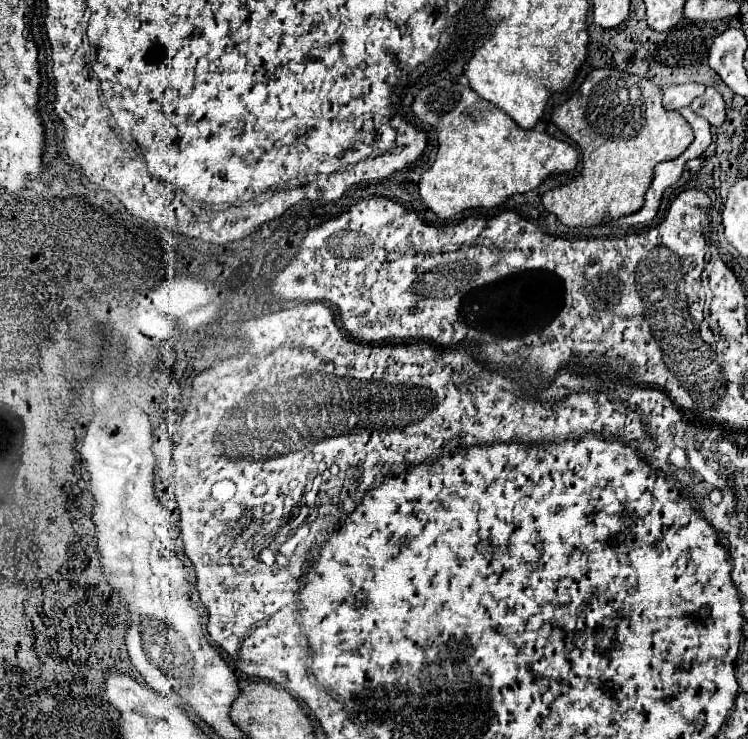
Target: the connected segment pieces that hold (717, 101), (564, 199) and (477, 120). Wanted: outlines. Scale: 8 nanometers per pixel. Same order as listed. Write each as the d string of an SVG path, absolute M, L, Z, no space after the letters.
M709 86L705 94L691 102L691 110L707 118L711 126L721 126L725 122L725 102L723 96L713 86Z
M593 70L581 88L551 114L553 124L563 130L581 150L581 170L569 184L553 188L543 194L543 206L553 212L561 224L569 228L595 228L609 220L635 214L645 202L645 190L651 186L655 166L659 162L679 158L693 142L693 130L679 112L667 112L661 104L661 88L651 80L613 70Z
M439 80L423 88L411 108L437 132L439 152L433 166L421 176L419 192L425 206L441 220L467 208L499 206L509 196L531 192L549 176L571 172L579 164L579 152L573 146L547 132L519 128L509 114L459 82Z

